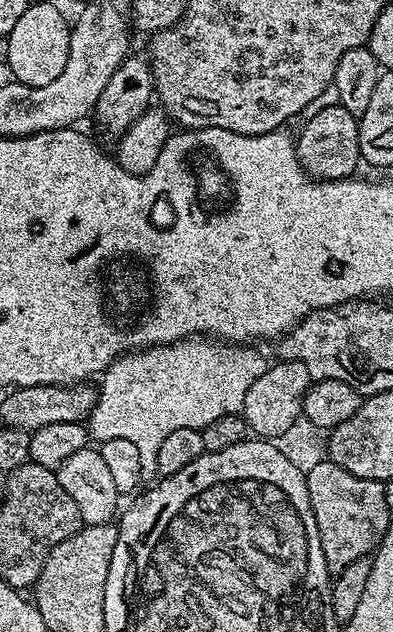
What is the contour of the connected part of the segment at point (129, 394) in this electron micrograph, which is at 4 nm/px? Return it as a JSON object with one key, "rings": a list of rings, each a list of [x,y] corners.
{"rings":[[[197,335],[185,337],[172,345],[154,345],[151,349],[125,353],[99,378],[96,406],[92,408],[92,416],[87,418],[86,428],[97,442],[127,439],[129,443],[134,443],[134,447],[138,447],[138,456],[142,458],[142,478],[155,478],[161,444],[172,432],[178,431],[178,427],[205,429],[210,423],[243,410],[246,391],[250,391],[250,385],[268,370],[270,364],[269,358],[264,358],[256,349],[259,348],[245,347],[240,343],[221,343]]]}

